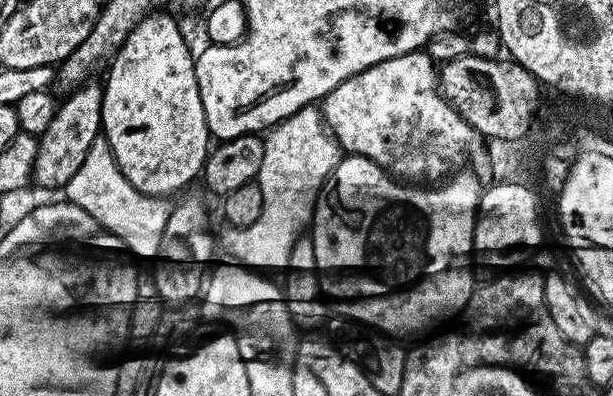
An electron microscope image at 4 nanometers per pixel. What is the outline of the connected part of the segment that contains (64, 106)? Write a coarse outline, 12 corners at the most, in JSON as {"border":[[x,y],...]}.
{"border":[[101,82],[59,102],[33,182],[64,189],[102,135]]}

